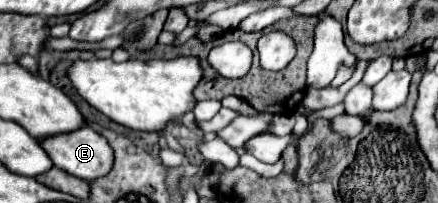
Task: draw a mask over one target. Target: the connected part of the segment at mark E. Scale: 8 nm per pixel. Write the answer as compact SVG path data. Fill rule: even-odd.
M91 127L79 129L77 133L69 133L69 137L53 137L53 141L41 141L43 149L49 153L55 167L67 171L69 175L75 175L85 181L95 181L99 177L105 177L113 169L113 149L109 147L107 139L93 131Z

